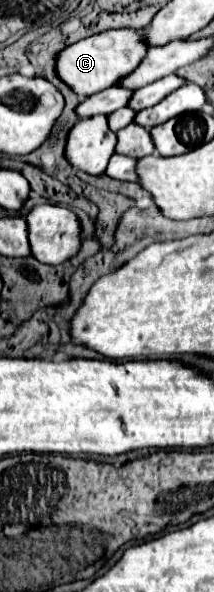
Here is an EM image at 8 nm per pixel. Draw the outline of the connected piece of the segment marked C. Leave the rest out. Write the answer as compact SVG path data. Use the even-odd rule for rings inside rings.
M133 29L103 31L59 51L55 59L55 71L57 77L65 85L69 85L77 95L87 97L99 93L101 89L113 87L121 77L129 75L143 61L145 53L147 53L147 45L141 37L141 31L133 31Z

